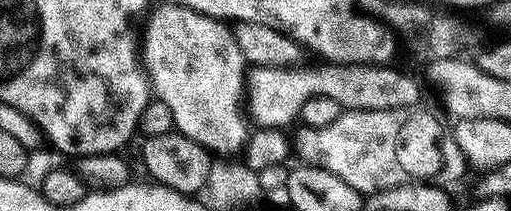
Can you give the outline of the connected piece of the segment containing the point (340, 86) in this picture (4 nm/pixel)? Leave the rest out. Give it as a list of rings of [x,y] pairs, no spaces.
[[[314,62],[307,68],[301,66],[278,67],[276,65],[263,68],[251,67],[246,73],[244,83],[244,108],[249,119],[259,128],[285,129],[285,124],[293,125],[302,115],[304,102],[310,98],[333,98],[340,102],[343,110],[396,110],[397,108],[413,108],[419,103],[418,84],[406,72],[397,72],[394,66],[383,66],[378,62],[369,64],[332,64],[329,62]]]

